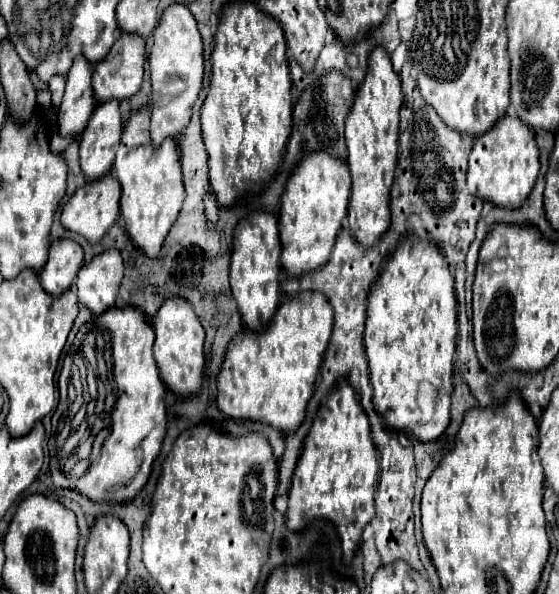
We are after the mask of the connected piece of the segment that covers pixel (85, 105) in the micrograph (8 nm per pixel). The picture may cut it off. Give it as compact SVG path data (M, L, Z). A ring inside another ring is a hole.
M85 57L73 61L71 71L67 73L67 87L59 107L59 127L61 135L81 135L93 109L95 97L91 89L93 69Z

